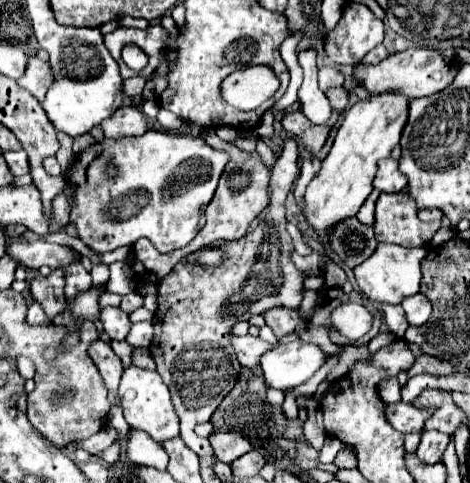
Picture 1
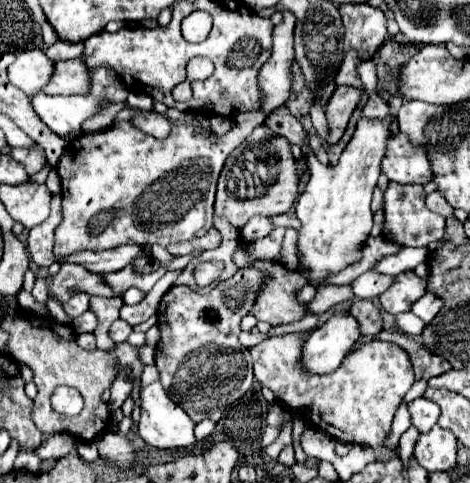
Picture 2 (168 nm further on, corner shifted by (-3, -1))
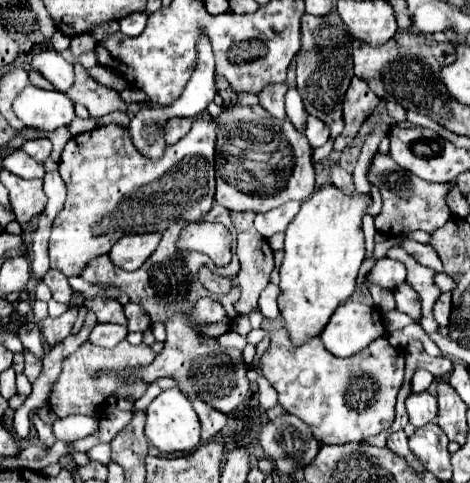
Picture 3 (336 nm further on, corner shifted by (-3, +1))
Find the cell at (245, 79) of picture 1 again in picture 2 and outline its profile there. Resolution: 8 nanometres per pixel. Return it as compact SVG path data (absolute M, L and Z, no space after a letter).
M284 12L282 22L274 26L272 32L272 56L258 72L258 86L262 92L260 108L251 113L242 113L233 118L228 134L224 136L204 136L202 126L198 122L184 122L174 124L168 138L158 140L142 130L134 128L130 120L116 120L110 128L94 134L82 134L78 140L68 142L66 152L58 162L58 174L62 180L62 222L56 228L56 244L54 256L56 262L64 262L66 256L80 252L80 250L110 250L122 244L178 244L184 240L192 240L204 236L212 228L214 218L214 194L216 194L216 180L224 166L228 154L238 148L253 130L263 124L266 116L276 110L278 106L286 104L292 86L292 62L294 62L294 14Z

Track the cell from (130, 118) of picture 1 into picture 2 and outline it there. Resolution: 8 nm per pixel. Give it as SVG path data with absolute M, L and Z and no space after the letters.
M134 112L132 124L156 138L164 138L166 134L170 134L170 128L172 128L170 120L158 112Z

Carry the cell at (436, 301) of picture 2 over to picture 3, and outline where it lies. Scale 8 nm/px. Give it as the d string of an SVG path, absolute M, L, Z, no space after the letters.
M442 292L440 298L436 300L434 304L434 320L440 324L440 326L446 326L448 324L448 318L450 318L450 292Z

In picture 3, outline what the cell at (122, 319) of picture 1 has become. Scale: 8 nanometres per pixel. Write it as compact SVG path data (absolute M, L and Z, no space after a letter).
M96 324L96 328L92 330L90 334L90 342L98 344L98 346L106 346L106 348L112 348L116 346L120 340L124 340L128 334L126 326L120 326L120 324Z

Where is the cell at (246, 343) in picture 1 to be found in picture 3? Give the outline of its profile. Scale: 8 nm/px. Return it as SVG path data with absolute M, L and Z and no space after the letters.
M272 330L270 348L258 358L258 368L262 376L276 388L278 402L290 414L308 424L314 438L324 444L346 444L354 440L360 442L370 434L378 434L392 426L396 394L404 378L404 352L400 348L394 348L386 336L380 336L350 358L332 358L318 336L310 338L304 344L294 344L286 330Z

